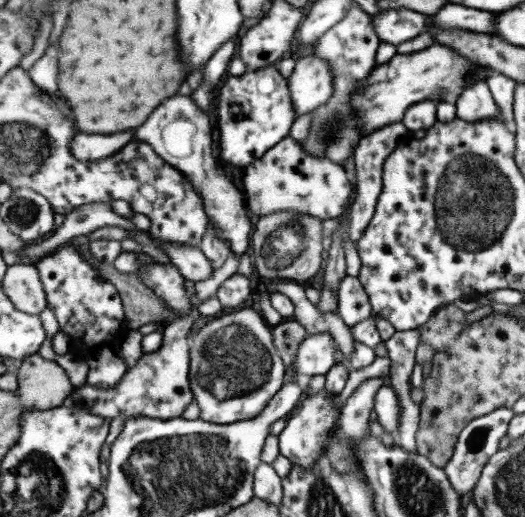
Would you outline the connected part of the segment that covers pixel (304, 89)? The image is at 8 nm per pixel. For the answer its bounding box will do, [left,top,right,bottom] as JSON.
[288,54,335,117]

